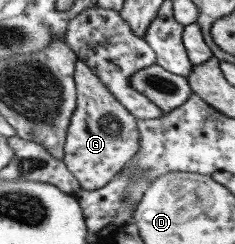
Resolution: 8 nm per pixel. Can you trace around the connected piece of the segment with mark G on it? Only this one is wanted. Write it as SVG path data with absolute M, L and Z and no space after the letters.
M76 60L73 79L76 106L67 125L61 160L78 181L81 190L95 191L115 177L136 154L139 147L137 119L115 99L83 60Z

